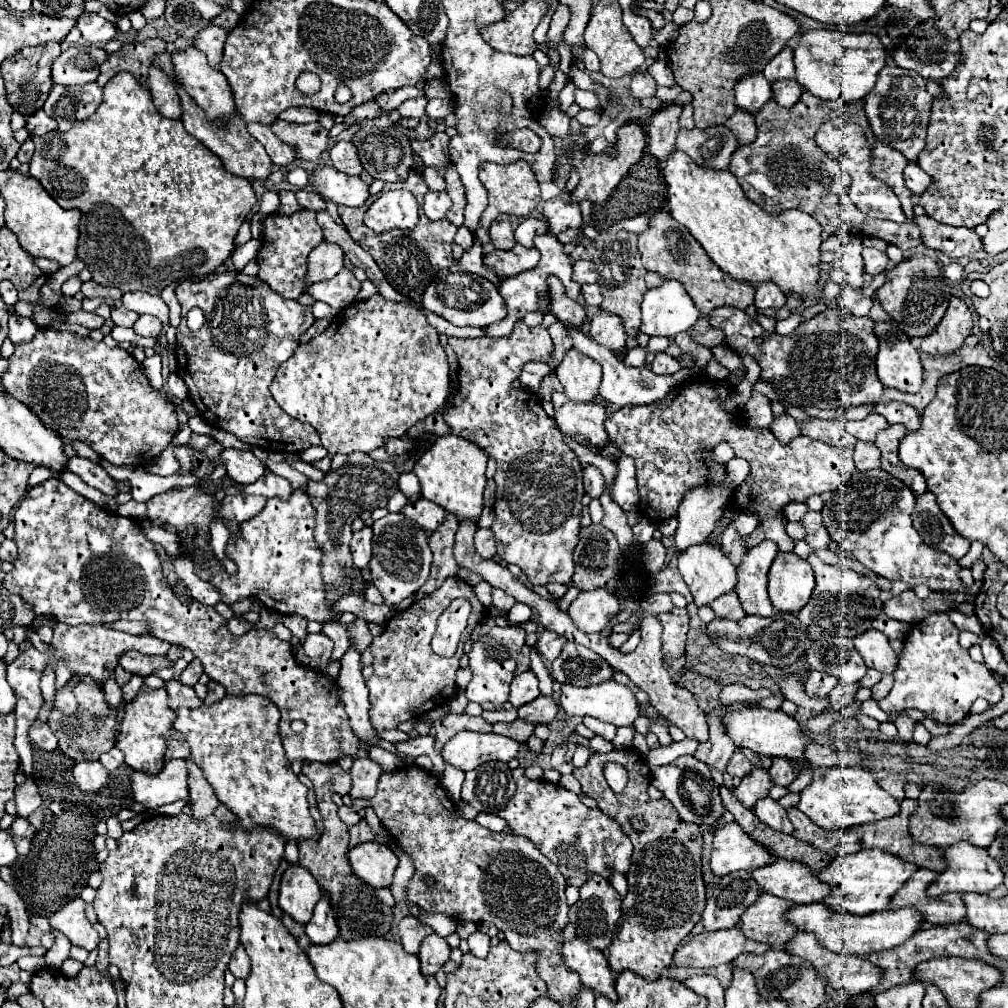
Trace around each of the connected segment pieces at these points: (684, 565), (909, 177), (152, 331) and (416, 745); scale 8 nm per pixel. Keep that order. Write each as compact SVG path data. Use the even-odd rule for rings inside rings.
M705 543L689 547L679 557L679 573L697 607L709 605L719 595L733 591L737 583L737 567L721 549Z
M909 163L903 175L905 175L905 187L915 195L921 195L931 185L931 177L917 163Z
M141 315L135 325L133 325L133 331L141 337L159 337L161 333L161 321L155 319L153 315Z
M433 735L413 737L413 739L407 739L407 741L403 741L403 743L399 741L399 743L395 743L395 749L397 749L397 751L403 751L403 755L413 755L413 757L429 755L431 761L433 761L435 771L443 771L443 769L445 769L441 755L435 751L435 737L433 737Z

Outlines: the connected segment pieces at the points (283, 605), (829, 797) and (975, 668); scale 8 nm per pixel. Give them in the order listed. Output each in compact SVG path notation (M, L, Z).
M293 491L287 501L273 497L267 501L263 511L259 511L253 519L241 523L239 535L231 533L225 545L225 557L237 565L235 575L229 575L225 571L213 549L207 549L207 553L201 555L201 559L195 563L195 573L215 585L215 589L219 589L219 593L223 595L223 603L227 605L233 605L247 597L257 597L267 609L273 609L277 613L299 613L309 621L327 623L339 613L351 611L357 617L385 625L393 615L393 607L367 603L363 593L343 595L333 609L327 607L319 563L323 551L313 539L313 527L315 509L311 507L311 499L305 491Z
M819 767L813 771L811 783L799 793L799 797L797 809L803 811L817 827L829 831L845 831L855 825L873 823L899 813L899 801L881 789L867 769L859 767Z
M931 613L923 621L915 623L905 637L905 647L899 657L899 667L893 673L893 689L887 697L879 699L879 707L885 713L901 713L907 709L919 709L925 717L953 725L969 715L975 699L983 697L989 703L1001 701L1001 687L993 679L991 671L975 663L969 651L959 645L959 629L951 623L947 613Z

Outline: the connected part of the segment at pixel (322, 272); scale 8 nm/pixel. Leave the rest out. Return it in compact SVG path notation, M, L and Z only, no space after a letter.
M323 241L307 259L307 285L335 277L343 269L343 259L345 255L339 245Z

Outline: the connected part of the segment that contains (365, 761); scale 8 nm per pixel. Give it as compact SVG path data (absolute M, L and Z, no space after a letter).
M357 757L353 759L351 767L351 777L353 777L353 789L351 789L351 799L363 797L369 799L375 795L375 785L381 775L379 763L375 763L371 757Z

